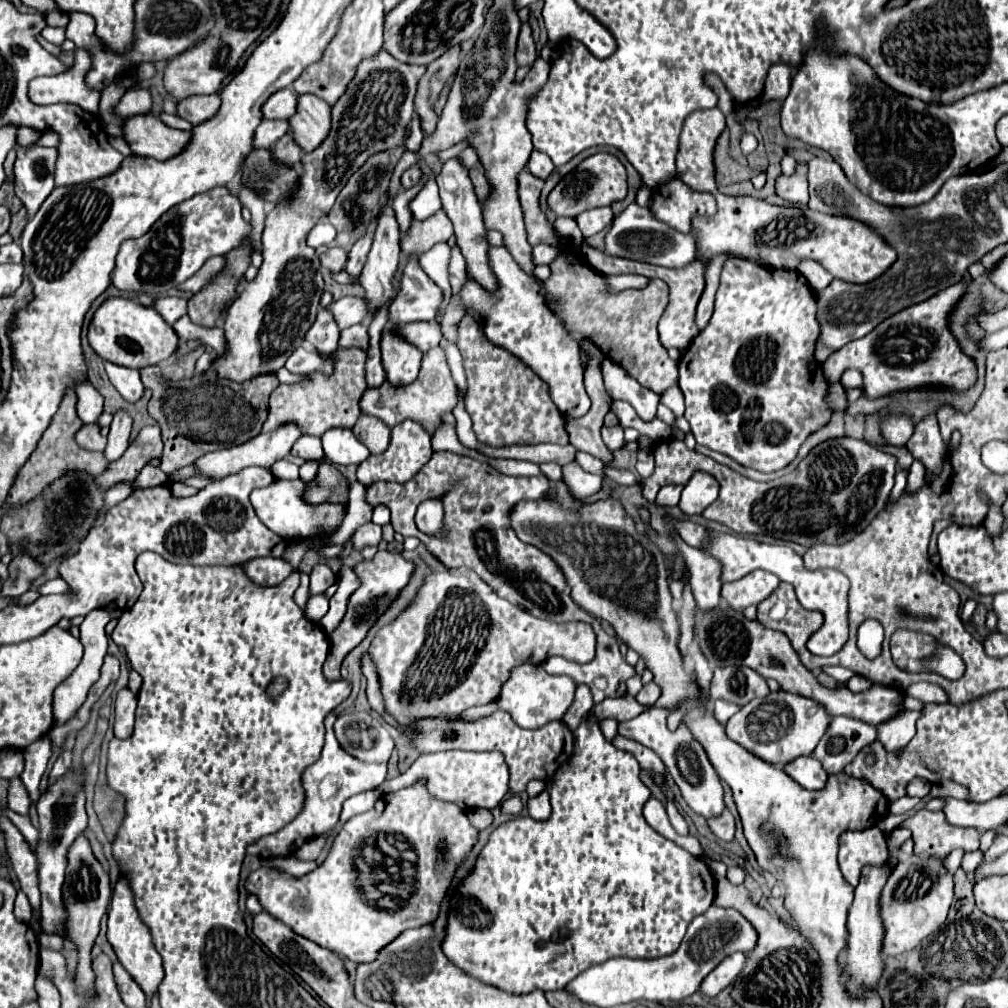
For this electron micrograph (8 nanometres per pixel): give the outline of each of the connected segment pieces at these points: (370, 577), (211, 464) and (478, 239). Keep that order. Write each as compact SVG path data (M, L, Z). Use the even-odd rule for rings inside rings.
M377 551L373 561L363 561L359 565L355 565L355 573L361 581L361 587L351 595L349 599L349 609L345 613L345 617L341 619L339 627L331 633L331 647L329 647L329 657L325 661L325 675L327 679L339 679L339 665L345 659L345 655L363 641L365 633L371 629L371 625L375 623L375 619L385 613L387 605L399 595L401 587L407 585L411 573L413 573L413 563L405 561L401 555L397 553L389 553L389 551Z
M287 423L287 425L283 425L283 427L279 427L279 429L271 431L271 433L261 433L261 435L257 435L255 439L251 439L251 441L247 441L247 443L243 443L243 445L235 445L235 447L227 447L227 449L221 449L221 451L207 453L207 455L203 455L201 459L195 461L195 467L199 469L201 475L213 477L213 479L221 479L221 477L227 477L227 475L235 475L235 473L239 473L241 469L251 467L251 465L269 469L275 461L283 459L283 457L291 451L293 443L295 443L301 435L303 435L303 431L301 431L295 423Z
M451 159L443 165L441 173L437 175L437 185L441 191L441 201L443 201L443 211L447 213L447 217L451 219L453 227L455 227L455 237L457 237L457 245L465 257L467 263L467 277L475 279L475 283L479 283L485 291L495 291L497 279L489 267L489 243L487 243L487 229L483 225L483 215L481 215L481 207L479 207L479 199L473 191L473 183L469 179L469 171L465 167L459 165L457 159Z

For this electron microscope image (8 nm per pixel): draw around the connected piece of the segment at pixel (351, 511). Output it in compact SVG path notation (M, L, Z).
M355 481L355 483L351 483L349 495L351 495L351 499L349 499L349 505L347 505L347 515L345 515L339 531L333 535L331 545L345 543L359 525L371 521L373 509L363 501L365 499L365 487L359 481Z

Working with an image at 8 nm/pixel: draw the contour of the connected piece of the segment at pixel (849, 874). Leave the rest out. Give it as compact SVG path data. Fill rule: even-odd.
M879 827L845 831L839 837L839 867L845 881L853 887L857 887L859 871L865 865L887 863L887 859L887 843Z

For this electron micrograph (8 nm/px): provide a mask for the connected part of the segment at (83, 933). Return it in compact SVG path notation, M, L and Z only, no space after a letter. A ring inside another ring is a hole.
M79 833L79 837L73 841L73 845L67 851L67 877L65 877L65 887L63 887L63 901L69 911L67 937L79 949L79 965L77 965L75 981L83 995L93 995L91 983L95 975L91 971L91 947L99 933L99 921L105 915L109 901L111 901L111 879L109 879L109 873L95 859L85 833Z

